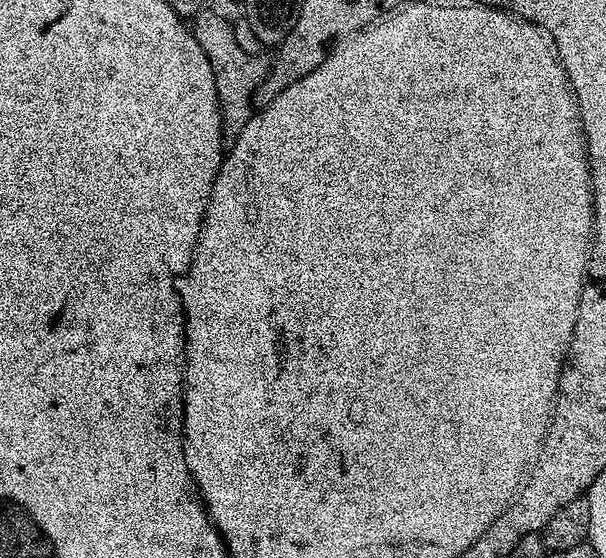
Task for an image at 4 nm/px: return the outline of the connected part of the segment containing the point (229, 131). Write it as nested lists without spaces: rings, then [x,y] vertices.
[[[203,16],[203,20],[199,20],[199,24],[192,28],[192,32],[197,38],[198,45],[204,50],[205,56],[209,58],[214,81],[217,82],[218,100],[223,118],[222,130],[226,136],[236,136],[248,124],[251,116],[247,113],[249,92],[235,92],[235,88],[253,88],[263,74],[263,62],[247,56],[240,37],[236,35],[234,28],[226,24],[210,24],[208,17]]]

